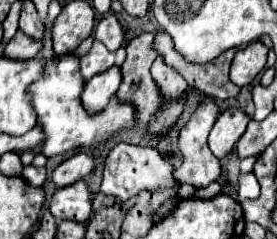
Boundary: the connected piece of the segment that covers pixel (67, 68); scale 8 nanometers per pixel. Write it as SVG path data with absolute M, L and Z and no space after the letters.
M39 51L37 55L43 65L43 77L33 81L27 89L29 97L31 97L31 105L43 125L43 145L41 145L41 153L47 157L53 155L63 155L71 149L91 149L97 147L99 143L107 141L109 137L113 137L119 131L125 129L135 129L137 121L135 121L135 107L129 107L129 103L119 101L117 97L113 97L109 101L109 105L99 111L99 113L89 113L83 103L81 103L81 93L85 87L85 79L81 79L81 69L79 69L79 57L75 55L67 55L67 57L43 57L43 51Z

